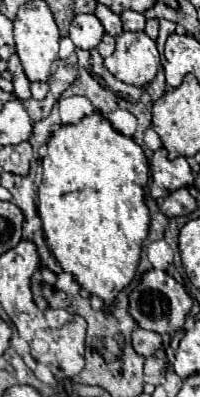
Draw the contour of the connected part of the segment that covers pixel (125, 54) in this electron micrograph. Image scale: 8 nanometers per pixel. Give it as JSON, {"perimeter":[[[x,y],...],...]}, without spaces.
{"perimeter":[[[121,32],[115,42],[115,52],[103,60],[105,68],[125,84],[149,86],[159,70],[155,42],[145,32]]]}

